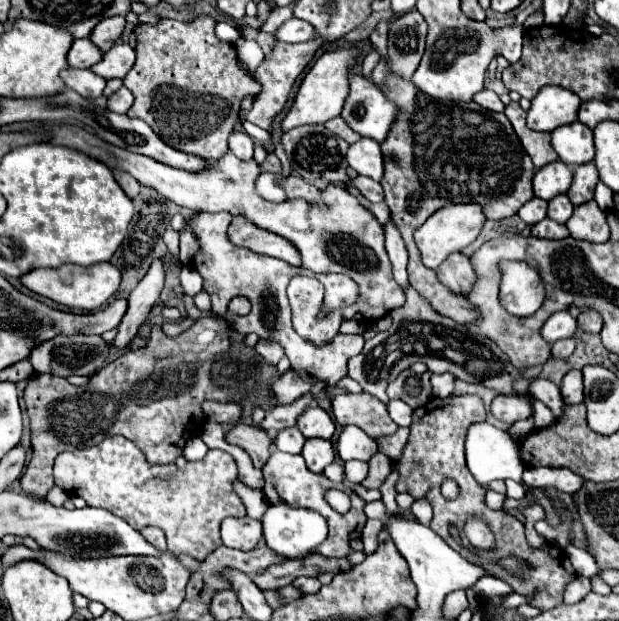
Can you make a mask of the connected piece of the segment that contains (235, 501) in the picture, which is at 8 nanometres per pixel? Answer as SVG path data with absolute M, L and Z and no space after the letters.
M114 435L104 439L102 443L88 449L74 449L70 453L60 453L54 463L54 481L60 489L68 489L66 493L78 495L86 501L88 507L102 507L124 519L132 529L140 531L148 525L164 531L170 553L188 553L190 557L204 561L220 541L220 523L226 517L244 517L246 507L238 493L234 491L234 481L238 479L238 469L234 459L226 459L226 453L220 449L210 449L204 459L188 461L184 469L176 469L170 465L152 465L146 455L126 437Z

